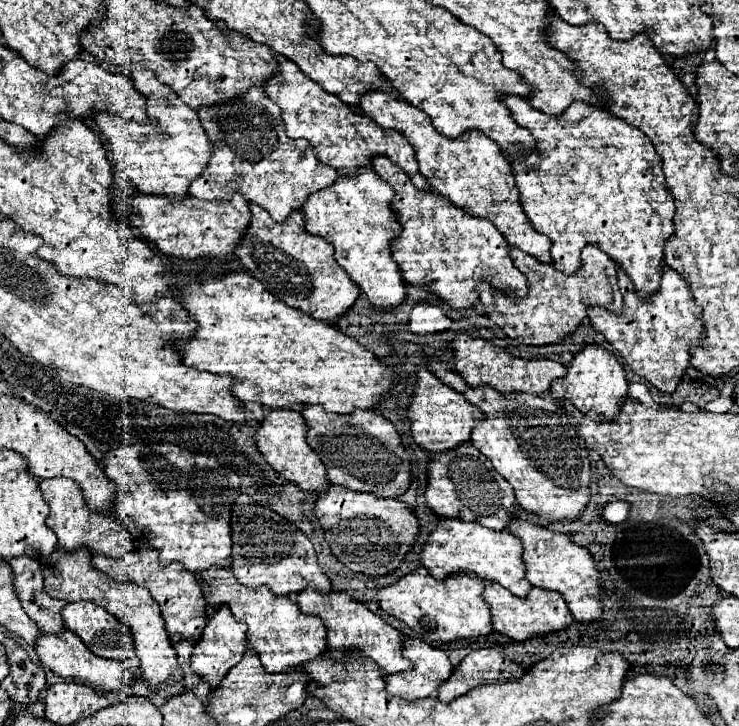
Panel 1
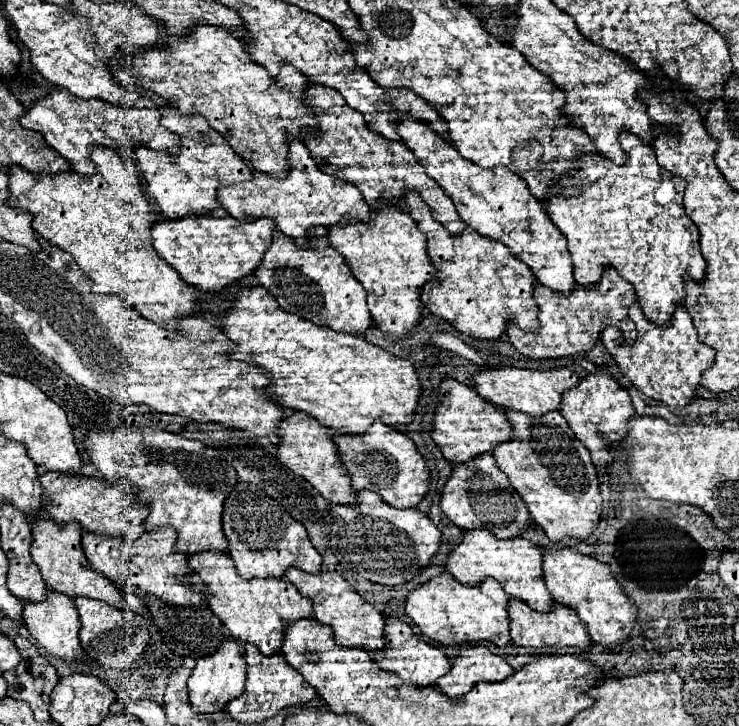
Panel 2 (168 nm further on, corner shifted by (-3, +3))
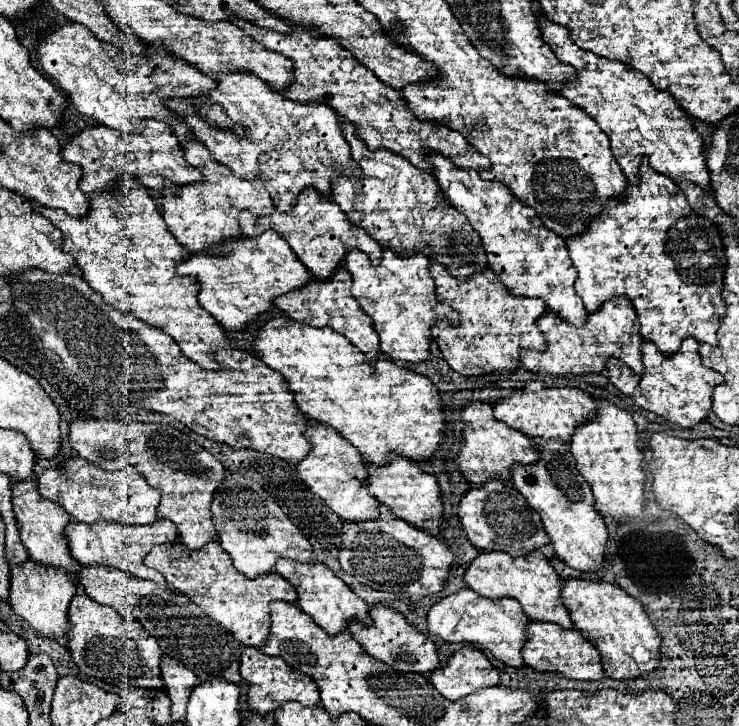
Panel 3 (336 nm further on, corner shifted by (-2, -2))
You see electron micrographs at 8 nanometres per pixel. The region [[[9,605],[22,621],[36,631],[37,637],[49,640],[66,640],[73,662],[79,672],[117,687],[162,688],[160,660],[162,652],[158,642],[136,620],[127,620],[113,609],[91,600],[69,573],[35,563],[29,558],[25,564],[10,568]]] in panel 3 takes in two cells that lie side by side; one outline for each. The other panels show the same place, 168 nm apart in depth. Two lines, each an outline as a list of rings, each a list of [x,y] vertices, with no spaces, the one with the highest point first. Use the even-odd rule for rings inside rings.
[[[29,558],[25,564],[10,568],[9,605],[22,621],[28,623],[36,631],[37,637],[49,640],[66,640],[71,629],[69,621],[69,604],[76,592],[80,591],[79,584],[72,581],[69,573],[35,563]]]
[[[84,591],[76,592],[69,604],[71,629],[66,643],[79,672],[117,687],[162,688],[158,642],[136,620],[127,620],[113,609],[91,600]]]

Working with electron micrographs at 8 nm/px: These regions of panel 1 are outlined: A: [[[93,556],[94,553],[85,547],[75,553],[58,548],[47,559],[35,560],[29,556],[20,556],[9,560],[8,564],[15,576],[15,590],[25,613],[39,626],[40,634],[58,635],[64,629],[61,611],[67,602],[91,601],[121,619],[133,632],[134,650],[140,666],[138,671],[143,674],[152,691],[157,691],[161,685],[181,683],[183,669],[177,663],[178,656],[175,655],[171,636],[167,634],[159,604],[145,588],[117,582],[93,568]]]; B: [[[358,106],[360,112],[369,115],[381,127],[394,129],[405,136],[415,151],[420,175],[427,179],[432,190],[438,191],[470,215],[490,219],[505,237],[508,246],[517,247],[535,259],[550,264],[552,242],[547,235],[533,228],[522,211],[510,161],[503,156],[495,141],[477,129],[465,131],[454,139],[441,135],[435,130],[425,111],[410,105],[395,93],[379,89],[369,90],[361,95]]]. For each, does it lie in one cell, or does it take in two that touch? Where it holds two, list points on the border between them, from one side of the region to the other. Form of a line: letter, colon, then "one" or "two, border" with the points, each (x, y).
A: two, border (40, 560), (39, 564), (44, 590), (53, 597), (68, 601)
B: one

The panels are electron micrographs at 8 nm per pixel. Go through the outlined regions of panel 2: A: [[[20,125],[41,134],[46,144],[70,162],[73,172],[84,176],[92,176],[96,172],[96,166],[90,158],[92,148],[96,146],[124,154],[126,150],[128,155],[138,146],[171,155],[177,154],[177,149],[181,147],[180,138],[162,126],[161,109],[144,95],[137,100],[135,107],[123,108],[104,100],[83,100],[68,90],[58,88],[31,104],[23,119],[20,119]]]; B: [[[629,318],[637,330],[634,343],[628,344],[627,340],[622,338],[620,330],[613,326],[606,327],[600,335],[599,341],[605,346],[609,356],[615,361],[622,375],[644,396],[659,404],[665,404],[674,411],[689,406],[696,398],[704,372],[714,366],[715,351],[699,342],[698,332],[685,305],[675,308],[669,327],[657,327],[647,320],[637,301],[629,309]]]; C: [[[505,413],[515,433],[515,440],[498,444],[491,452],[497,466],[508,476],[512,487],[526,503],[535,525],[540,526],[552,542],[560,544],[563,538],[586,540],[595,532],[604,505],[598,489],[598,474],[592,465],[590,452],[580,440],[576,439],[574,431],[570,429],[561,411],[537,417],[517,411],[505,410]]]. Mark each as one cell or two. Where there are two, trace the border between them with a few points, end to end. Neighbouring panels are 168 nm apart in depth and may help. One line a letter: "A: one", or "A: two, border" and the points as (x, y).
A: one
B: one
C: one

